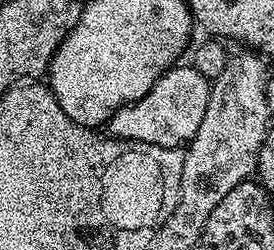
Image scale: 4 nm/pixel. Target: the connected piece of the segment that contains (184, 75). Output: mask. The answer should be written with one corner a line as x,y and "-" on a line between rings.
172,66
167,73
136,104
128,104
113,113
109,121
110,135
117,140
136,140
149,142
166,148
182,149
201,130
201,118
209,106
212,81
207,80
190,66

